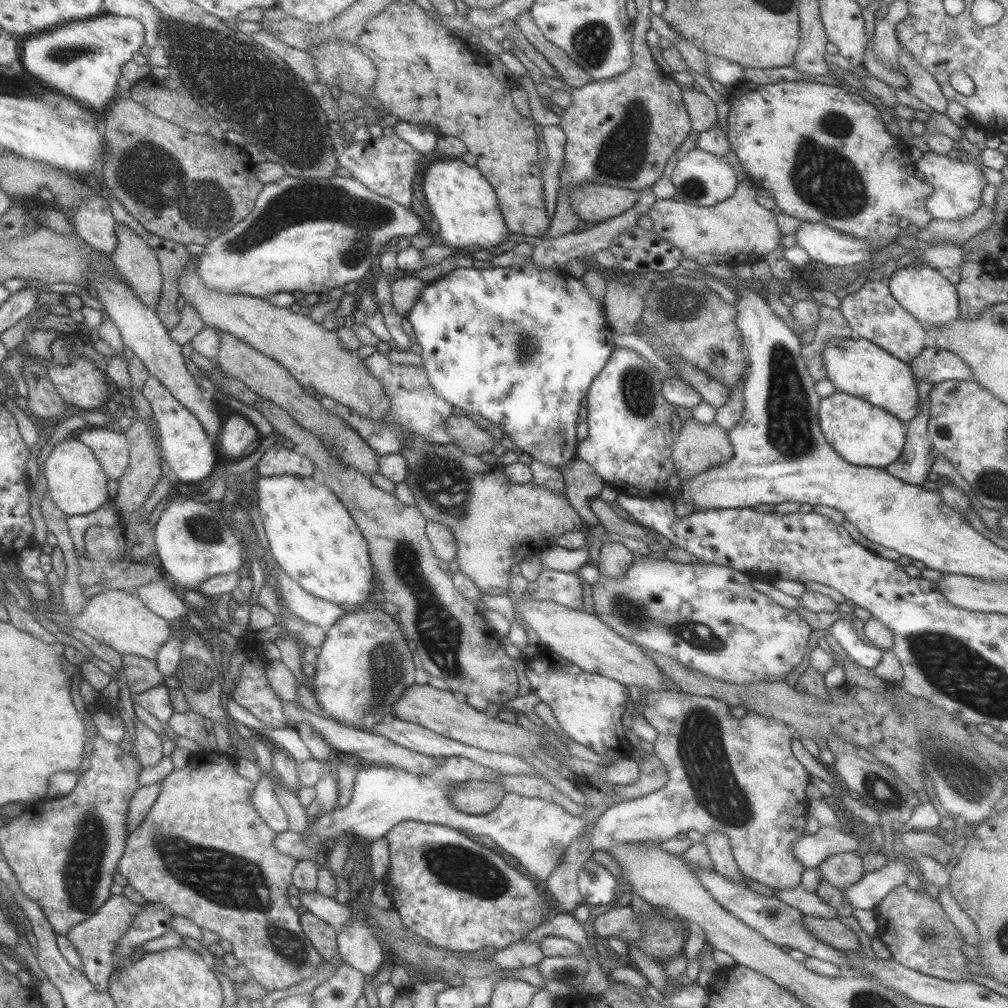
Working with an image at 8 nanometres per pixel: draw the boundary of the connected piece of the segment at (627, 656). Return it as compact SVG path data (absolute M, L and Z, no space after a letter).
M527 594L521 596L523 598L517 605L514 604L514 610L520 612L522 623L530 625L540 637L541 645L557 656L586 673L606 676L626 687L639 687L644 693L676 691L674 684L666 678L666 674L662 674L650 656L637 645L622 639L610 626L602 623L595 613L588 613L582 608L572 610L553 600L534 600Z

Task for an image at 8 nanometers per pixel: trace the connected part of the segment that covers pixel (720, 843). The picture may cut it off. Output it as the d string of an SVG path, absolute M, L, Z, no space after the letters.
M720 831L708 832L705 834L705 843L713 862L713 868L731 881L746 885L744 874L735 861L730 838Z

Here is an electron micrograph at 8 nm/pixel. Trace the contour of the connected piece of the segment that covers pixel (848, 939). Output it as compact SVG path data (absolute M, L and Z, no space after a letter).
M804 915L803 925L816 938L839 951L862 951L856 933L839 919L822 919Z

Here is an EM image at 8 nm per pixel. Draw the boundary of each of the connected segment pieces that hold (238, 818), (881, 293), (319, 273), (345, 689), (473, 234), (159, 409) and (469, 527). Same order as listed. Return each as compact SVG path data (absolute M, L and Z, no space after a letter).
M202 750L200 752L191 753L186 768L174 770L168 774L159 786L159 793L150 809L147 812L147 818L143 824L132 831L126 839L125 849L121 859L118 861L117 872L125 876L132 888L137 890L144 896L147 903L161 903L170 908L176 916L189 918L195 922L200 928L211 930L220 936L220 940L228 940L233 944L234 956L240 963L245 964L250 971L252 979L259 982L269 992L275 990L284 990L290 988L302 980L315 975L317 968L323 965L323 956L314 948L311 940L303 932L301 925L301 916L298 916L296 910L292 908L288 902L288 886L292 884L292 871L294 870L297 858L292 858L287 854L278 852L273 845L273 840L279 835L274 832L254 810L251 803L251 790L254 788L254 783L240 776L234 766L234 759L228 754L218 750Z
M866 281L858 292L843 294L840 301L843 317L852 328L852 339L874 341L874 344L907 363L926 348L927 328L894 299L886 283Z
M284 176L278 182L264 185L252 213L248 214L242 222L238 222L232 230L228 230L228 232L222 233L210 240L208 244L203 246L203 251L194 256L193 260L195 263L195 271L198 273L200 281L206 285L206 288L214 289L218 291L218 293L247 295L260 298L267 298L279 292L292 293L294 291L300 291L306 295L312 293L318 293L318 295L321 293L328 294L334 289L342 290L348 283L364 278L364 276L368 274L368 271L372 269L372 263L378 260L385 250L388 240L392 240L394 236L414 236L414 234L420 232L420 226L422 226L422 224L420 224L420 218L412 212L412 208L406 208L396 203L394 199L380 196L370 191L362 182L354 178L334 176L334 178L316 178L316 180L310 180L308 178Z
M376 577L367 601L356 608L347 608L347 613L338 618L326 631L326 640L318 651L317 664L314 665L316 667L314 682L310 684L312 694L324 712L336 722L360 730L362 727L372 728L384 717L393 716L396 700L402 696L406 688L416 684L416 665L413 662L412 652L395 616L387 614L382 609L384 602L385 590L381 580Z
M441 158L432 162L422 176L422 192L426 197L426 202L430 206L430 216L438 220L440 224L440 242L450 247L462 246L480 246L482 253L487 253L494 246L506 242L510 232L507 231L506 222L500 209L500 204L496 196L496 192L490 182L482 176L480 170L476 166L471 166L467 160L452 158Z
M153 376L144 383L141 392L151 404L159 430L162 456L170 465L174 480L180 482L204 480L214 470L214 464L221 462L221 457L196 415L184 408L180 401L176 400L172 393Z
M410 435L405 440L405 447L402 447L399 452L403 458L407 460L408 472L406 473L405 483L410 487L415 498L415 507L422 512L427 522L439 522L445 524L454 535L455 543L457 544L456 562L458 562L458 570L462 574L467 574L470 580L483 592L484 595L500 596L502 594L510 594L512 591L511 576L516 571L518 565L528 556L541 553L552 545L551 540L559 537L568 531L580 531L585 528L586 523L583 518L575 511L573 506L569 503L566 495L558 494L546 487L538 486L533 481L526 484L518 484L512 482L503 471L502 464L487 464L483 462L479 455L473 455L464 452L457 444L450 443L441 445L438 443L426 440L422 435Z

